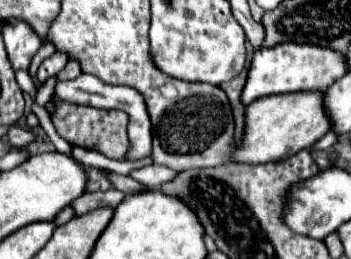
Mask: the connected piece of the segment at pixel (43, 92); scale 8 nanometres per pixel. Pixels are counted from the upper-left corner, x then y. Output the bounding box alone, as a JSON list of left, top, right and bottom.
[34,77,56,107]

